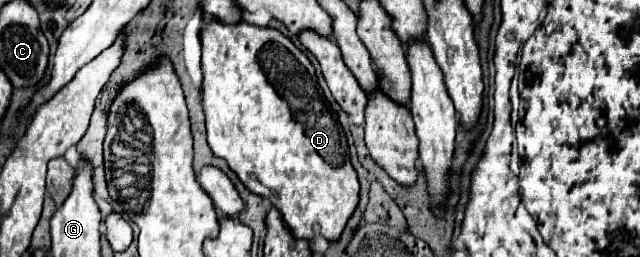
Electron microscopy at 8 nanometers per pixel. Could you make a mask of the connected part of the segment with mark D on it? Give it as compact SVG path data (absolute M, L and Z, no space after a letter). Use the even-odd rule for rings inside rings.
M213 17L205 19L201 45L201 105L205 111L207 141L211 151L217 157L223 157L243 181L243 185L255 195L279 195L279 199L271 199L271 203L281 211L283 221L295 237L311 239L315 235L315 229L319 229L325 239L337 241L347 219L359 203L359 181L349 161L345 133L339 127L331 107L323 103L323 91L317 83L315 67L309 57L277 29L249 25L247 21L225 25Z

